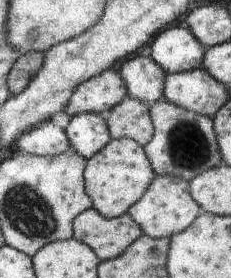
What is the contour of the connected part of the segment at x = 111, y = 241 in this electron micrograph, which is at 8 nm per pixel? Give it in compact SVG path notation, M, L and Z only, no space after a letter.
M93 207L77 215L73 220L72 228L73 238L88 245L101 262L119 257L142 234L141 228L128 211L116 218L105 218Z

